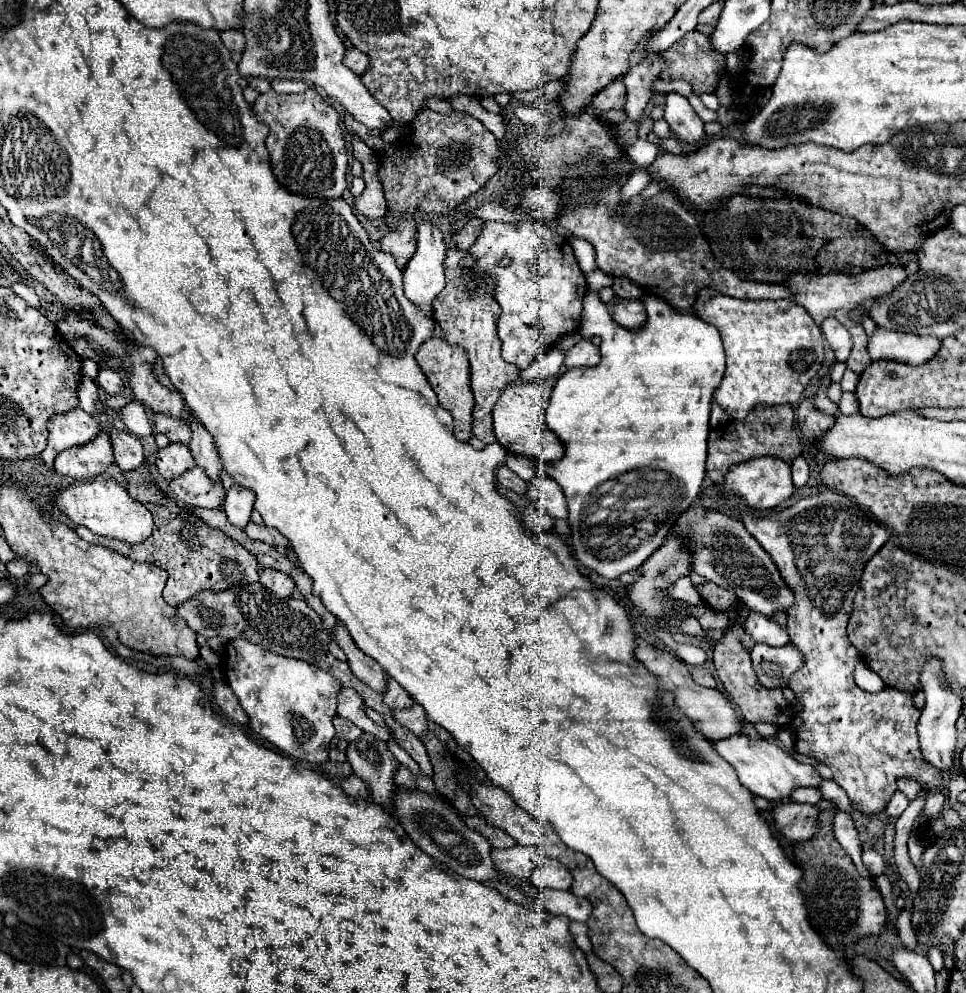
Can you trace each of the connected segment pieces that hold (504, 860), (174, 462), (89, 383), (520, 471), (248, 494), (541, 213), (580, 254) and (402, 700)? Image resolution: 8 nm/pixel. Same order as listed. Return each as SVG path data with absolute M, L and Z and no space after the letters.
M515 846L515 848L503 848L503 850L493 850L491 854L495 866L501 872L507 872L511 876L517 876L521 880L529 880L535 866L539 866L541 854L537 848L529 846Z
M169 444L157 452L157 470L165 480L177 478L181 472L195 466L193 456L185 444Z
M83 378L83 384L81 384L81 388L79 388L79 406L81 406L83 410L87 410L89 414L93 414L99 404L103 404L103 402L101 402L101 398L99 398L97 386L93 384L93 380Z
M507 456L505 464L519 476L523 478L525 482L531 482L535 476L537 476L537 466L531 458L523 458L523 456Z
M231 486L227 490L225 502L223 502L223 510L229 518L231 524L245 528L245 524L251 518L251 510L253 510L253 502L255 502L255 494L253 490L247 490L243 486Z
M547 186L525 190L519 210L527 210L531 216L535 216L541 222L553 220L559 214L559 196L555 190L549 190Z
M575 236L569 238L569 242L573 246L573 252L575 252L575 258L577 258L581 270L583 272L593 272L597 268L595 266L595 250L593 250L593 246L587 240L575 238Z
M393 678L387 682L387 690L383 694L383 702L391 710L395 710L395 708L411 708L413 706L413 698Z

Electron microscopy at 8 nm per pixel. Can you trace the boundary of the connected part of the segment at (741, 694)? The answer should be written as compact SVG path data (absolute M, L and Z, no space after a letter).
M735 624L733 628L729 628L725 632L725 636L715 644L715 652L713 652L713 662L715 662L715 670L719 674L719 680L721 684L725 686L727 694L731 696L733 704L739 708L741 716L745 722L773 722L773 724L779 724L779 726L785 726L791 718L793 718L793 704L789 704L783 696L783 692L779 688L765 688L759 684L755 672L753 672L753 666L751 666L751 658L749 658L749 652L743 648L743 644L739 642L739 636L741 636L741 626Z

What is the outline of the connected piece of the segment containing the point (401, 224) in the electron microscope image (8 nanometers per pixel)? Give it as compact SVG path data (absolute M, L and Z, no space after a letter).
M401 216L395 224L395 230L385 234L381 240L381 250L393 254L397 258L399 268L405 268L405 264L417 250L415 232L417 232L415 220L411 216Z

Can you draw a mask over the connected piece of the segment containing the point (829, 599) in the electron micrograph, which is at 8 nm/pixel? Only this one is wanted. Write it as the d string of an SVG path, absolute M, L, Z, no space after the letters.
M733 492L725 494L723 498L729 500L729 506L741 516L745 528L771 554L785 582L795 592L795 606L787 612L787 632L791 638L789 644L803 654L803 666L791 676L789 682L789 688L803 704L801 718L805 724L803 730L797 734L797 752L819 758L823 764L827 764L833 770L833 780L847 792L851 802L867 814L877 814L885 810L889 798L897 790L895 780L901 776L915 778L925 788L941 786L943 774L939 774L939 770L935 770L935 766L931 766L929 762L923 762L923 754L919 750L917 722L921 710L913 706L913 694L891 687L886 687L879 694L871 694L861 690L853 680L853 670L861 662L861 658L855 646L849 642L845 628L849 622L851 604L859 586L861 572L869 558L887 542L889 530L883 528L857 502L837 492L821 492L815 496L807 496L789 508L761 514L751 510L743 502L743 498Z

